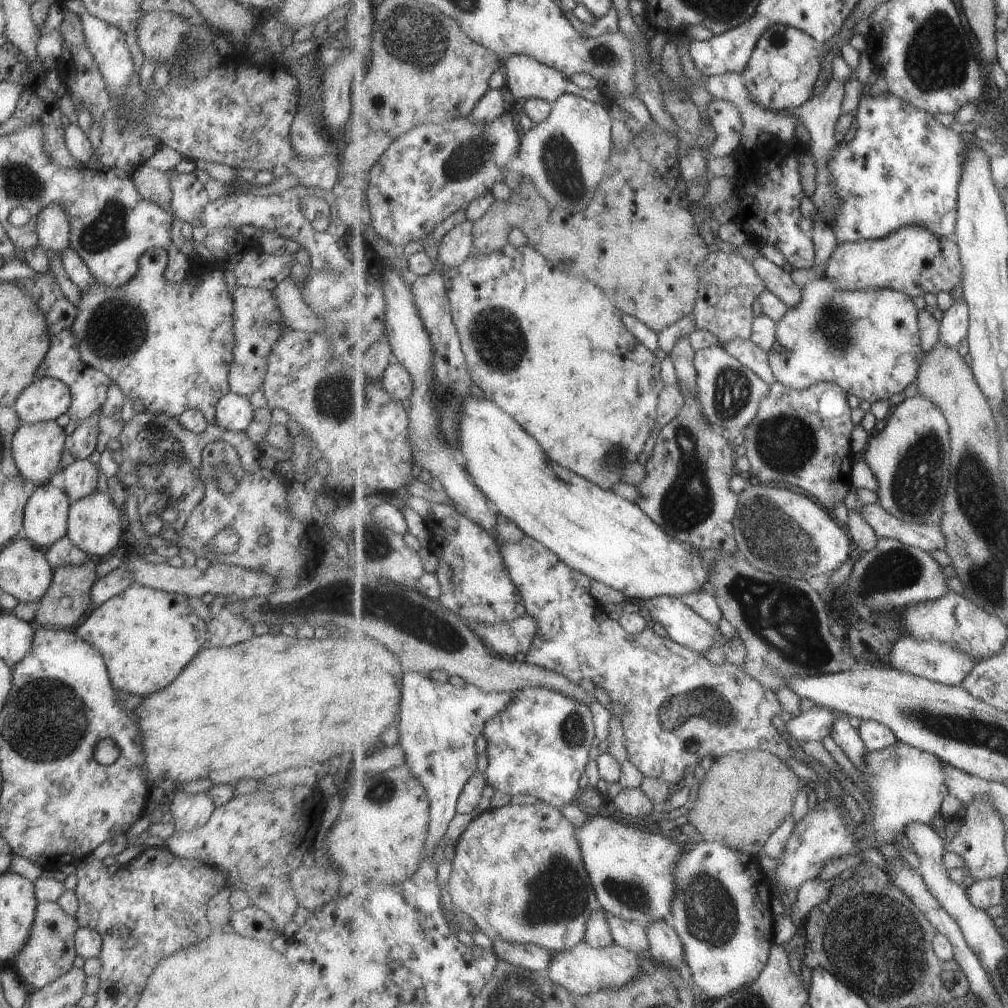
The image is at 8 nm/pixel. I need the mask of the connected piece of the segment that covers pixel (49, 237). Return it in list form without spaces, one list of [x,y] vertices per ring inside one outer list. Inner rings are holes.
[[[49,203],[37,214],[35,221],[38,246],[42,250],[53,250],[60,256],[69,247],[70,220],[67,211],[59,203]]]

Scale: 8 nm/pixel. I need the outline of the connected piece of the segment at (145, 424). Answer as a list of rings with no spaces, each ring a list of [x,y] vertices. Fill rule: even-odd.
[[[143,410],[124,423],[117,439],[121,446],[122,464],[114,476],[121,481],[126,492],[136,498],[144,532],[173,544],[179,538],[178,534],[192,508],[202,497],[204,486],[198,472],[202,471],[201,451],[208,442],[223,441],[234,446],[245,471],[259,470],[257,460],[261,452],[257,443],[252,443],[243,431],[228,431],[217,424],[208,424],[201,433],[192,433],[183,428],[175,417]]]

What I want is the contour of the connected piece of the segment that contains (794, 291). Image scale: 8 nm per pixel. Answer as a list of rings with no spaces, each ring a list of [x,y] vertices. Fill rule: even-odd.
[[[765,256],[753,257],[751,262],[766,284],[767,290],[781,298],[790,309],[795,308],[802,301],[803,288],[799,289],[790,273],[785,272],[782,267]]]

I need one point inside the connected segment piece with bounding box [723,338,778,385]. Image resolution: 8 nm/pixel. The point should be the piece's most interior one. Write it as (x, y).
(750, 354)

